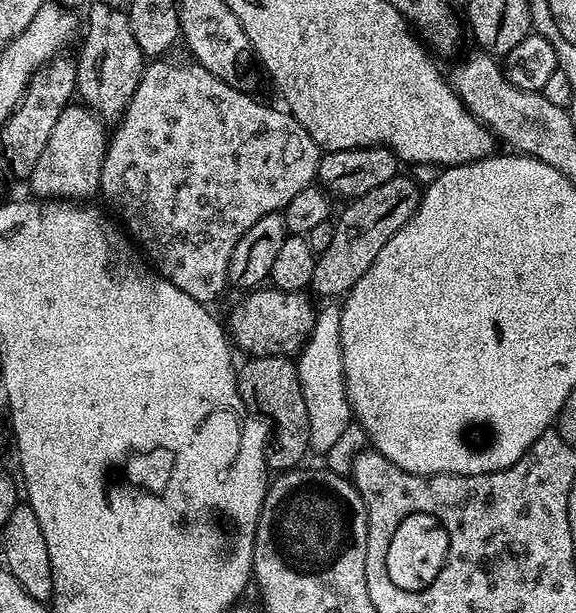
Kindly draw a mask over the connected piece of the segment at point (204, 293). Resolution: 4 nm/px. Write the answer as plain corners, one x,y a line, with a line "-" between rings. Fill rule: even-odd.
155,58
147,62
146,68
142,71
140,85
136,93
132,93
132,101
128,101
128,109
122,114
122,118
117,120
115,127
118,128
112,131
106,144
106,156
100,173
100,195
110,202
109,210
115,216
122,215
123,221
126,222
125,230
133,236
136,243
138,238
137,246
145,252
148,259
150,254
149,262
153,264
158,274
163,275
172,285
176,285
176,289
184,289
184,293
188,293
188,297
192,297
196,302
210,305
213,304
213,299
228,287
228,265
232,257
232,249
236,249
236,241
240,241
240,237
244,237
244,233
248,233
248,229
252,229
252,225
256,225
260,217
273,211
281,212
288,205
288,201
292,201
292,197
300,193
300,189
309,187
315,182
320,149
316,141
308,137
308,129
304,129
304,125
300,125
300,121
296,121
296,117
289,111
285,109
277,111
266,103
257,103
253,99
255,97
253,94
220,81
220,77
212,77
212,73
208,73
208,69
204,69
199,63
193,61
177,63
170,58

